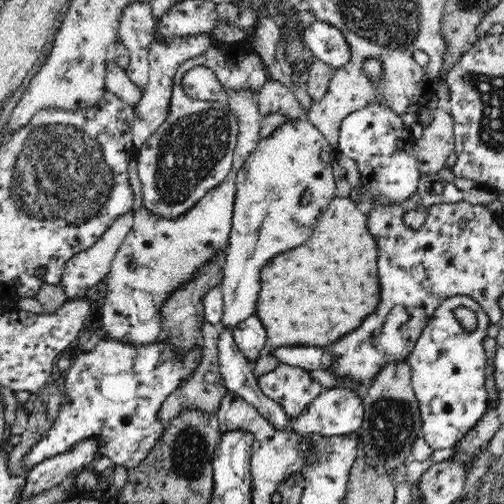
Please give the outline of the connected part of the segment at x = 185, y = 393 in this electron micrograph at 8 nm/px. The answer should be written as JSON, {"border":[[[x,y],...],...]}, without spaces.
{"border":[[[205,321],[201,326],[202,330],[199,333],[201,339],[201,351],[202,357],[196,371],[190,375],[190,378],[182,384],[173,394],[170,394],[160,410],[158,410],[158,419],[164,425],[173,417],[180,415],[180,410],[184,407],[199,408],[204,412],[217,412],[220,407],[220,402],[225,398],[227,394],[226,386],[224,386],[224,380],[220,375],[220,365],[218,365],[218,339],[220,334],[220,326],[213,325],[212,323]]]}

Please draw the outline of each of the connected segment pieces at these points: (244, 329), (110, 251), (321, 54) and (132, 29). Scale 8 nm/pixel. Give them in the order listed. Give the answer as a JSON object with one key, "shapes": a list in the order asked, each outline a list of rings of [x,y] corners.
{"shapes":[[[[256,314],[252,315],[236,326],[233,330],[233,337],[241,355],[248,359],[251,365],[254,365],[256,359],[262,356],[260,351],[266,344],[266,331],[262,321]]],[[[130,211],[118,217],[94,246],[74,255],[65,264],[61,285],[69,300],[86,297],[88,289],[107,276],[120,245],[132,230],[133,216],[134,212]]],[[[316,21],[304,30],[303,37],[314,56],[335,69],[350,62],[351,48],[336,26]]],[[[135,2],[128,6],[120,18],[120,26],[118,29],[119,42],[122,43],[129,52],[129,65],[125,70],[130,77],[131,82],[135,82],[137,86],[143,89],[149,78],[149,54],[150,45],[156,40],[157,21],[153,18],[151,5],[146,2]]]]}

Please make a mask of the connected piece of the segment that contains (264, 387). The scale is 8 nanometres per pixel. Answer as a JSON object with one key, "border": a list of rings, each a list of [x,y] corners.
{"border":[[[283,363],[276,370],[264,374],[258,383],[262,393],[280,404],[290,420],[302,416],[324,392],[316,376],[312,377],[310,372],[302,368]]]}

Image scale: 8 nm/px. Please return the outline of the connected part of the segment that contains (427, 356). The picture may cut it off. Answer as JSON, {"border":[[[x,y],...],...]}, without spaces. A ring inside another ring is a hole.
{"border":[[[464,295],[447,298],[433,312],[426,328],[416,341],[416,346],[405,359],[412,369],[412,387],[415,391],[415,398],[419,403],[419,411],[423,421],[422,436],[433,451],[454,447],[454,444],[460,441],[466,435],[466,432],[478,423],[478,420],[488,408],[488,394],[485,388],[485,370],[488,358],[485,354],[483,342],[487,336],[487,328],[490,322],[489,316],[474,299]],[[460,307],[468,308],[476,313],[476,328],[474,330],[468,330],[458,322],[454,310]]]}

